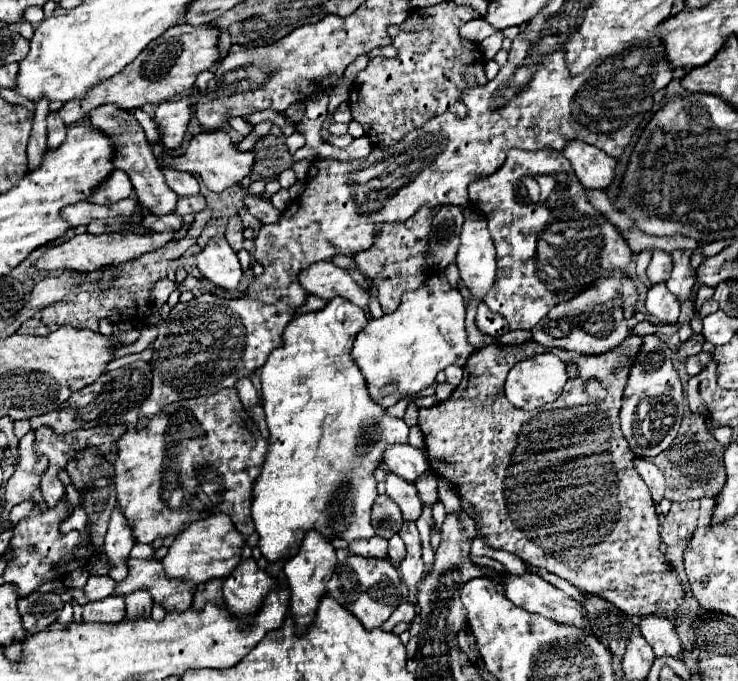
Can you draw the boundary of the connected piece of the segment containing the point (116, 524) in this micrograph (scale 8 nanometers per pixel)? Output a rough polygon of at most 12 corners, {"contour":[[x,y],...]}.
{"contour":[[117,507],[111,515],[103,553],[109,577],[127,577],[133,533]]}

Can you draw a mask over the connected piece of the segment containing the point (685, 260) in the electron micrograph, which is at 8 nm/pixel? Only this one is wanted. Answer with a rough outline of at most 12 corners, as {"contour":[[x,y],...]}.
{"contour":[[673,251],[667,287],[685,301],[695,285],[691,251]]}

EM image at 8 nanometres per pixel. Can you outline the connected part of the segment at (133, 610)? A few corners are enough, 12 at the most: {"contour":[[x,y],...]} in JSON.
{"contour":[[145,587],[125,597],[127,619],[149,617],[153,599]]}

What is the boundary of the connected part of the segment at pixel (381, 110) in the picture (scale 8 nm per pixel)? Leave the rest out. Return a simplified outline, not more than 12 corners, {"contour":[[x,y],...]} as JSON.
{"contour":[[443,1],[389,27],[399,57],[371,59],[349,95],[373,145],[487,83],[459,37],[475,9]]}

